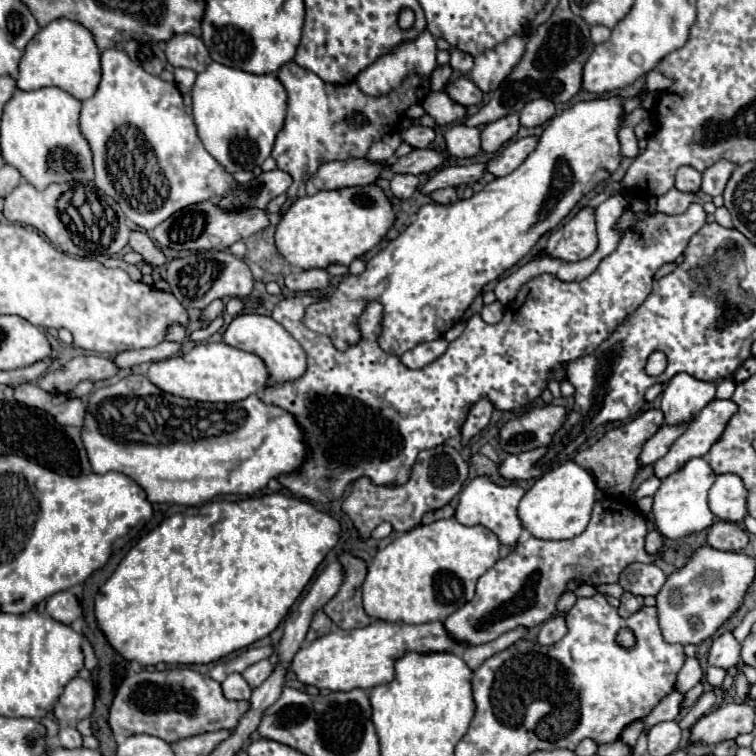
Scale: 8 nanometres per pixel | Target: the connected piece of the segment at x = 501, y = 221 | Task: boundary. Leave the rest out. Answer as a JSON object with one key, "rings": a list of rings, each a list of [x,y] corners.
{"rings":[[[620,95],[580,101],[556,115],[542,131],[534,153],[516,171],[490,181],[466,201],[420,207],[416,221],[368,259],[364,273],[348,275],[338,289],[310,305],[304,323],[312,331],[332,335],[334,345],[344,351],[358,341],[352,319],[360,315],[366,301],[376,299],[384,305],[380,347],[386,353],[402,357],[424,341],[444,337],[486,283],[518,263],[586,193],[620,167],[618,131],[624,117]]]}

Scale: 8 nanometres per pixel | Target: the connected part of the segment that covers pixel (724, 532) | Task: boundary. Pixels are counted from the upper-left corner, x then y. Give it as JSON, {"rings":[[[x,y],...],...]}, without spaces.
{"rings":[[[716,521],[710,529],[708,529],[708,543],[714,549],[744,549],[748,545],[748,533],[736,525],[736,523],[728,523],[728,521]]]}

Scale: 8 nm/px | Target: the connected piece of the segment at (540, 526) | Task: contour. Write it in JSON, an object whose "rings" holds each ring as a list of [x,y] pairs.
{"rings":[[[566,461],[560,467],[542,475],[518,505],[522,525],[538,539],[572,539],[580,535],[592,515],[596,501],[596,481],[576,461]]]}

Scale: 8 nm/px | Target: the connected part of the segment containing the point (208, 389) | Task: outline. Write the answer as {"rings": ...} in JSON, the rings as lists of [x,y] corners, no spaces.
{"rings":[[[206,343],[196,345],[186,357],[172,357],[158,363],[152,363],[148,369],[148,379],[166,393],[176,397],[186,397],[194,401],[212,401],[212,403],[234,403],[250,395],[262,393],[268,381],[266,363],[248,351],[234,349],[224,343]]]}

